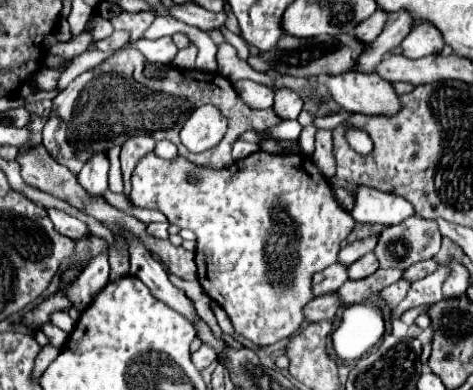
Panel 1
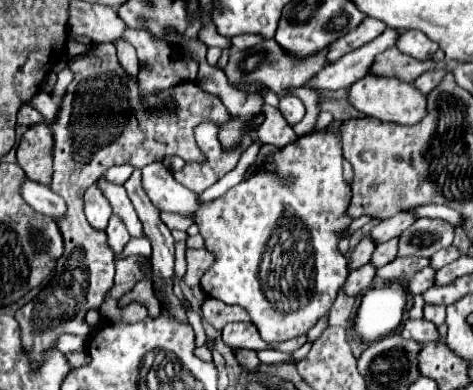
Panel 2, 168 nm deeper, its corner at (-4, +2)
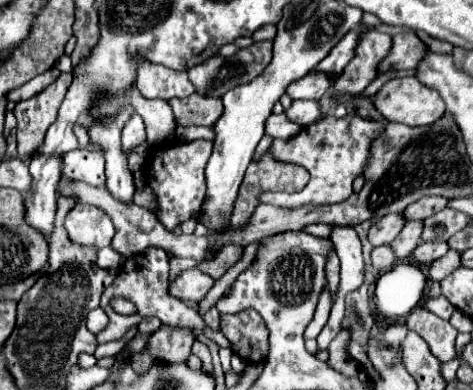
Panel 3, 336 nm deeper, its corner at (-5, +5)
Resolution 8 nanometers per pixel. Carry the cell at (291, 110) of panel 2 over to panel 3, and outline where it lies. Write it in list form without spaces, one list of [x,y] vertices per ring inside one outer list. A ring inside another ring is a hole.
[[[292,101],[290,109],[284,111],[286,117],[298,125],[310,125],[316,123],[320,119],[320,109],[318,109],[318,101]]]

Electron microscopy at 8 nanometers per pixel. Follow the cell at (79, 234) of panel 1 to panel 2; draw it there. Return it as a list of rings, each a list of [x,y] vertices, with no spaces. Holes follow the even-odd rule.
[[[25,180],[25,182],[21,184],[21,194],[23,194],[25,202],[27,202],[35,212],[47,214],[47,216],[51,216],[51,218],[55,218],[55,220],[61,218],[61,216],[65,216],[63,198],[57,196],[55,192],[51,192],[51,188],[45,186],[45,184]]]

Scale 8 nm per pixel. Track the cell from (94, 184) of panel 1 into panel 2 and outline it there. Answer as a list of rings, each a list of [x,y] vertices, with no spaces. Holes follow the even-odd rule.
[[[95,184],[85,192],[83,212],[85,212],[87,222],[95,230],[105,230],[107,228],[107,222],[109,222],[109,216],[111,216],[111,206],[107,204],[107,198],[99,192],[99,188]]]

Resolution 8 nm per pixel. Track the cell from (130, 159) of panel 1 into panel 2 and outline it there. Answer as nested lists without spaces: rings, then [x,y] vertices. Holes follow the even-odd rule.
[[[137,168],[135,172],[133,172],[133,176],[125,182],[125,190],[127,190],[127,194],[129,194],[129,200],[133,202],[133,208],[135,208],[135,212],[137,212],[137,216],[139,216],[139,220],[141,220],[141,224],[143,224],[143,232],[145,232],[145,236],[151,240],[151,246],[153,246],[153,252],[151,252],[151,264],[153,264],[153,276],[157,276],[157,278],[153,278],[153,286],[155,286],[155,290],[157,292],[165,292],[163,296],[167,296],[167,304],[171,304],[171,312],[175,312],[175,320],[183,320],[183,324],[187,324],[187,316],[185,316],[185,308],[183,308],[183,304],[179,302],[179,298],[175,296],[175,292],[173,292],[173,266],[175,266],[175,240],[173,240],[173,236],[171,236],[171,232],[169,232],[169,228],[161,222],[161,218],[159,218],[159,210],[151,204],[151,200],[149,200],[149,196],[145,194],[145,190],[143,190],[143,186],[141,186],[141,170]]]

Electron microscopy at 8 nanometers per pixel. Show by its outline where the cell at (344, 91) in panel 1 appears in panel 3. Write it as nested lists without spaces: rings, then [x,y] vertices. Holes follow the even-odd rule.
[[[416,77],[390,79],[374,95],[374,107],[388,121],[404,125],[430,125],[444,115],[446,105],[440,95]]]

